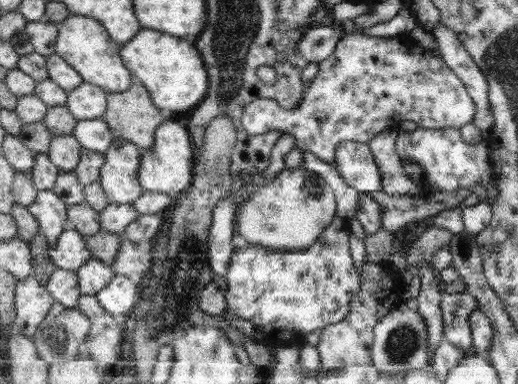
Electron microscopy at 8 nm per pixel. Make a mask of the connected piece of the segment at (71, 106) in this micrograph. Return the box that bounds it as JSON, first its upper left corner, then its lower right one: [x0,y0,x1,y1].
[66,82,107,119]

